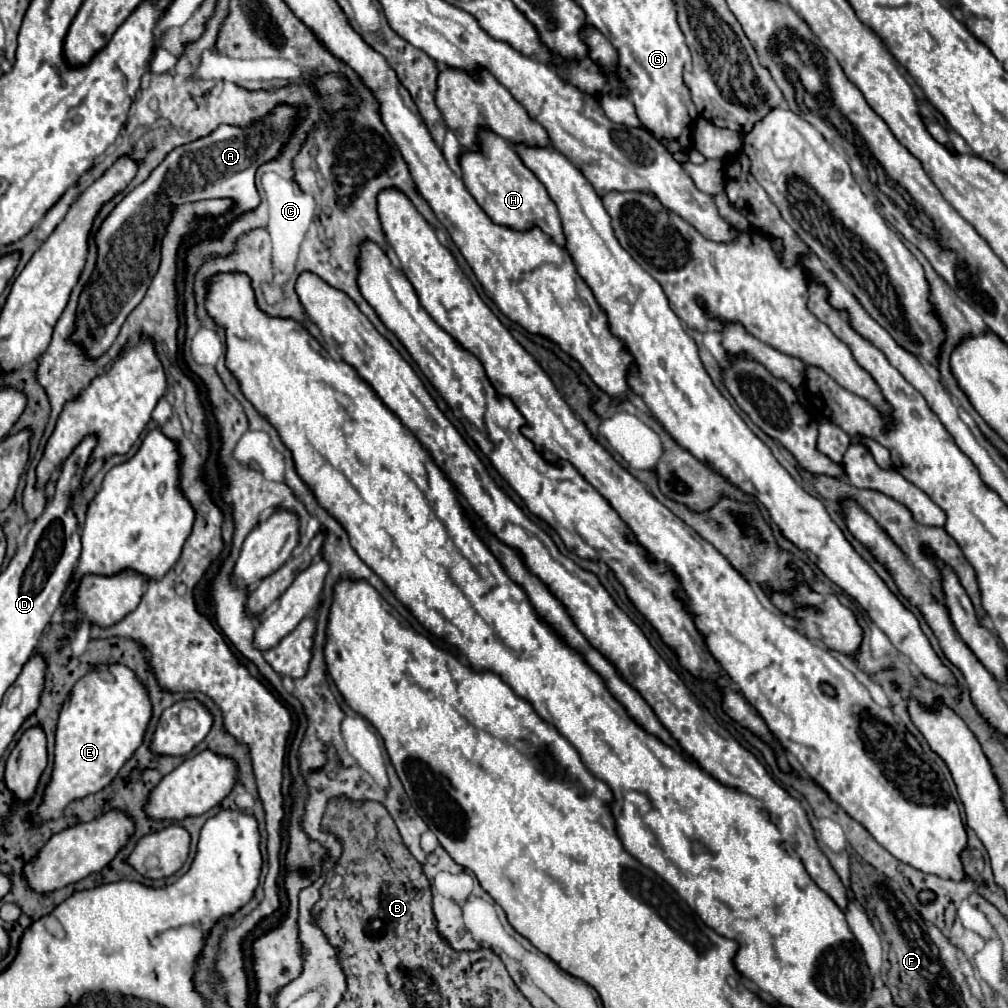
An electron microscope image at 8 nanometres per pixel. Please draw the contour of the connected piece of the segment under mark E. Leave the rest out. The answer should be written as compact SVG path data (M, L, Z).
M118 662L98 664L84 678L80 678L60 710L54 772L46 788L44 802L38 808L38 822L44 818L62 816L68 802L108 786L118 770L142 746L150 718L152 702L148 690L128 666Z

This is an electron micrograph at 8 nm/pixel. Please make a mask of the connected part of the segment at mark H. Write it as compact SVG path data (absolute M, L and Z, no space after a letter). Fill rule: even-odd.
M484 132L484 138L480 138L480 150L462 154L460 168L468 192L476 198L480 208L490 216L494 224L518 232L540 228L552 238L552 242L566 250L566 236L556 204L552 202L546 186L532 174L532 170L524 166L518 152L508 142L504 142L504 138L500 138L498 134Z

